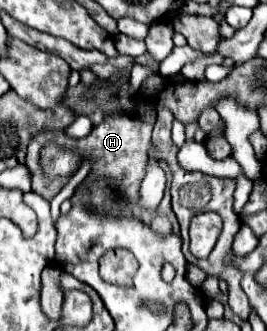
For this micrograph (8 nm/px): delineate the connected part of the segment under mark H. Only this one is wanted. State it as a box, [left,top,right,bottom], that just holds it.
[23,114,153,200]

